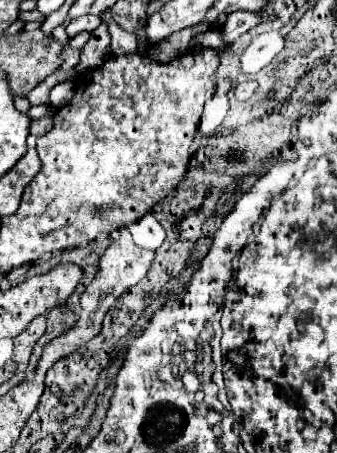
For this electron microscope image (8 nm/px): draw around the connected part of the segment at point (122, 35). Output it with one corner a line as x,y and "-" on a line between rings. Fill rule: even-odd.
105,10
101,14
101,20
107,24
109,34
111,34
111,50
113,54
133,54
137,52
137,36
133,32
123,30
109,14
109,10

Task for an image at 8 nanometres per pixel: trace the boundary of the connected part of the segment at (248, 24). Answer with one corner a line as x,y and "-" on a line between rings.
245,10
231,12
231,16
227,18
227,22
223,26
225,42
231,44
235,38
239,38
241,34
245,34
253,26
257,26
259,22
261,22
261,14
259,12
245,12

